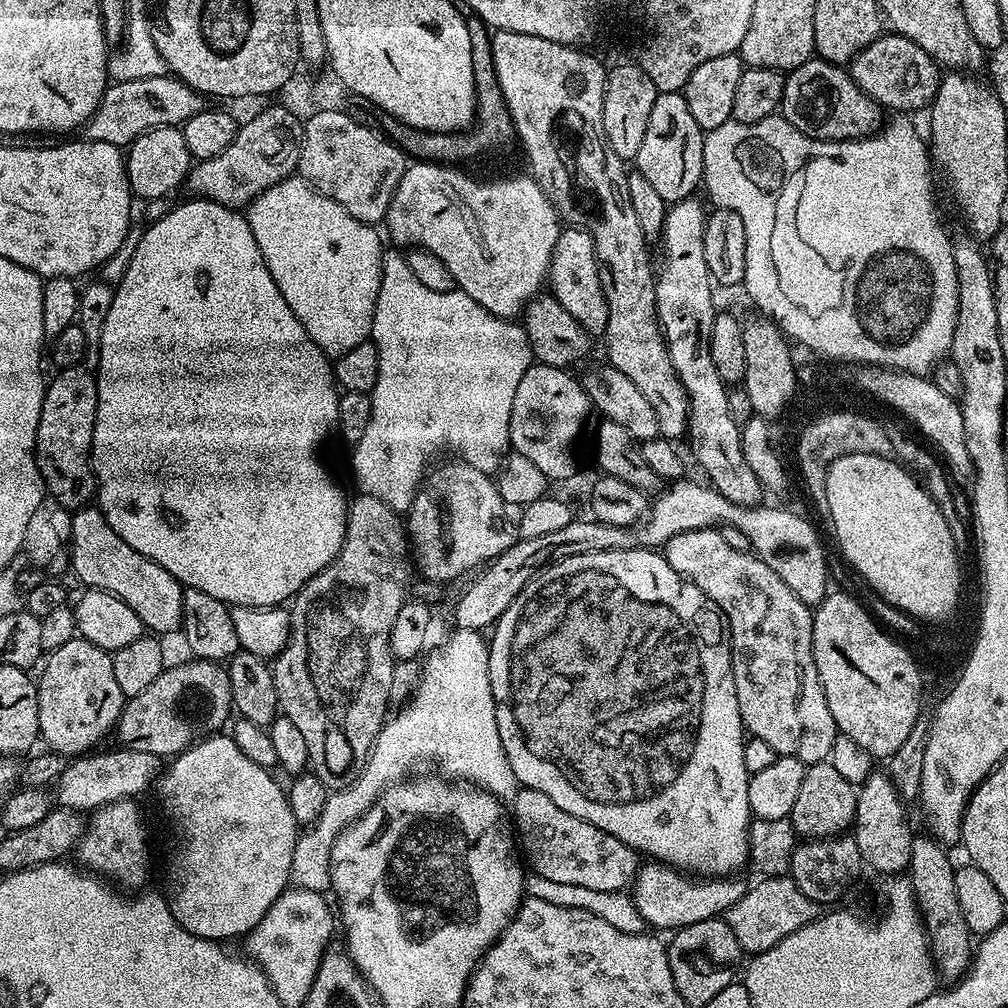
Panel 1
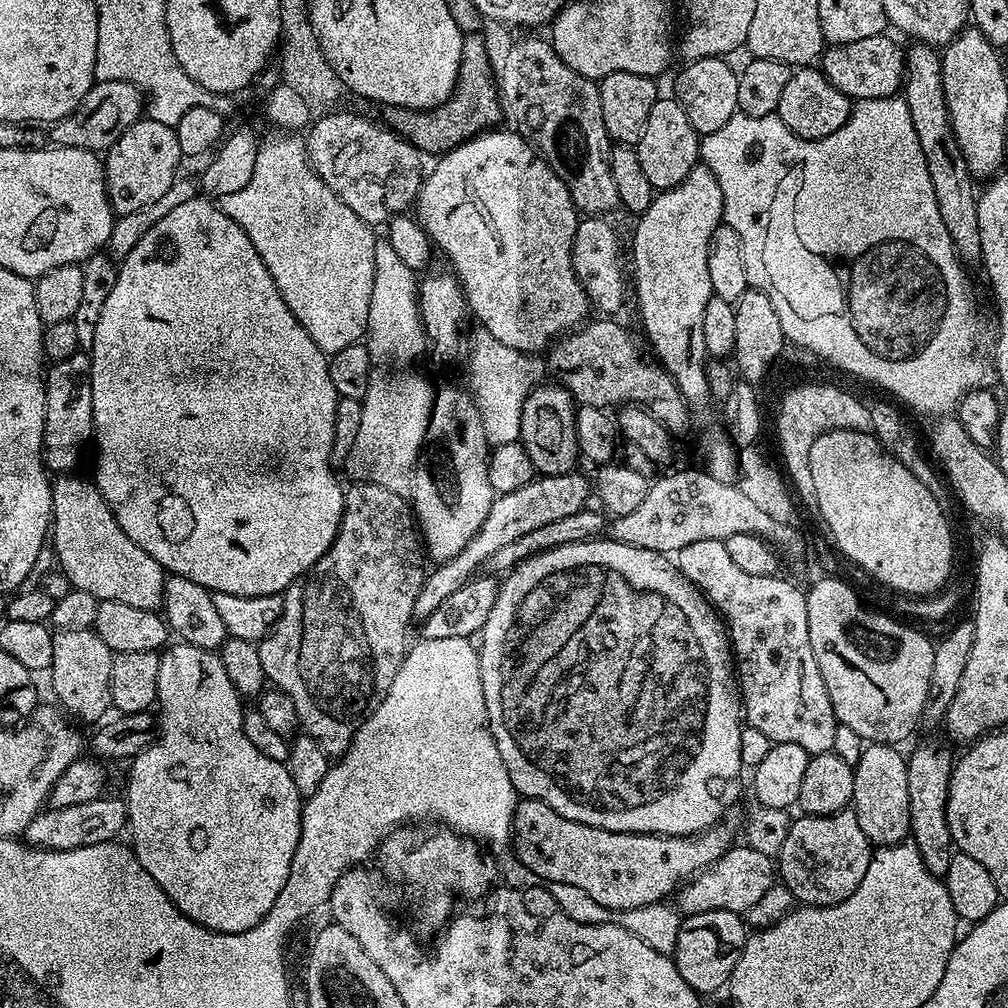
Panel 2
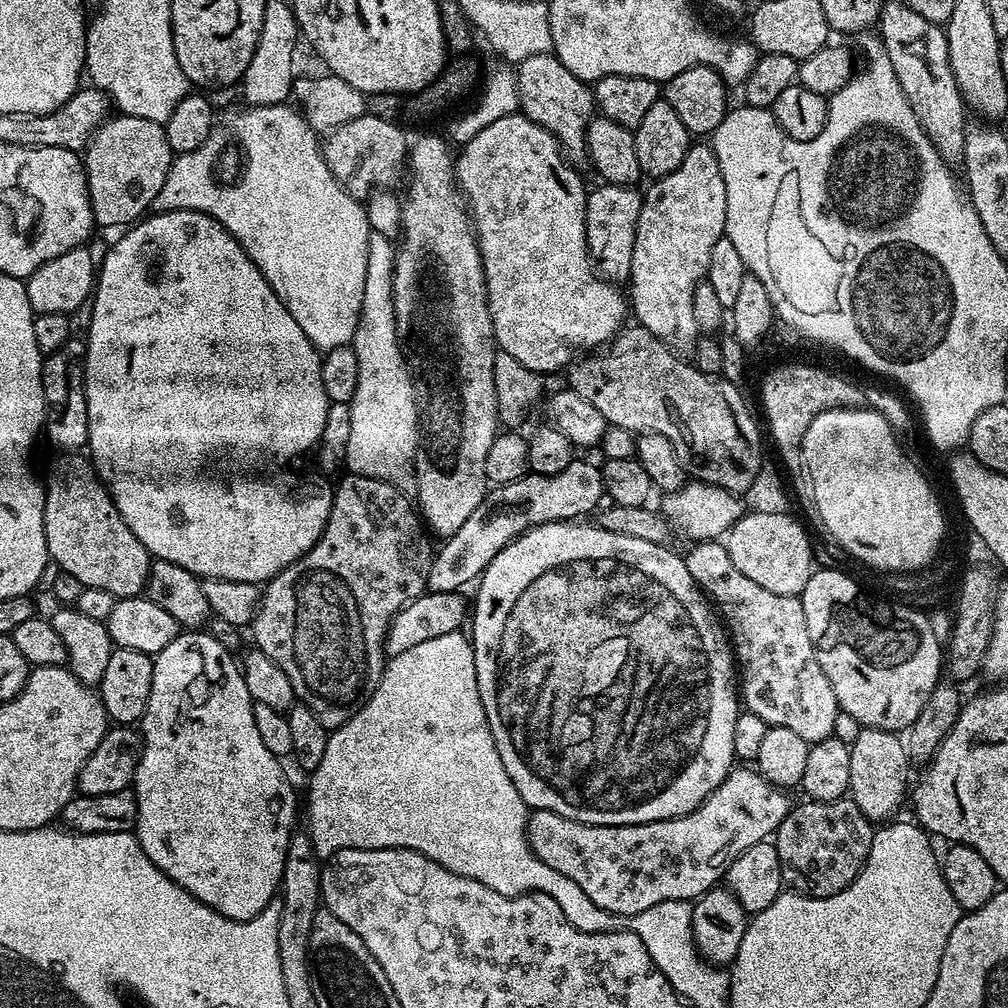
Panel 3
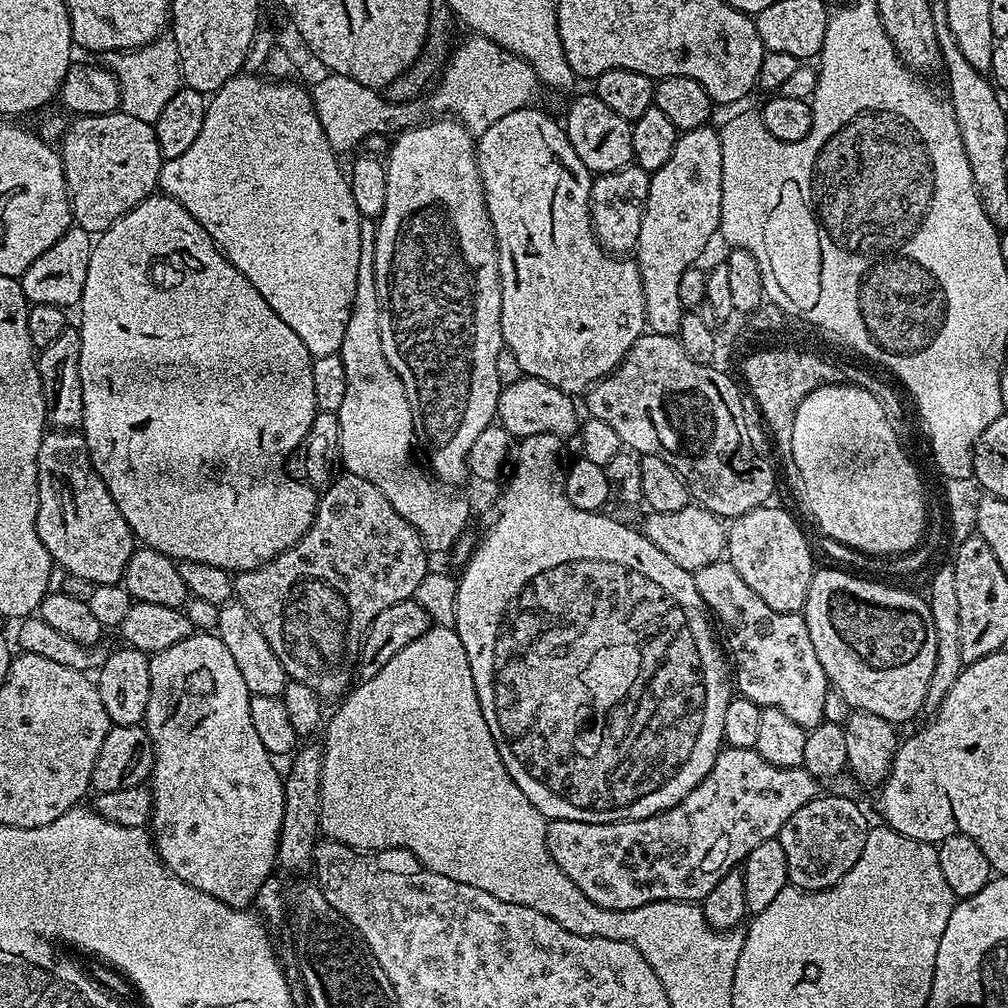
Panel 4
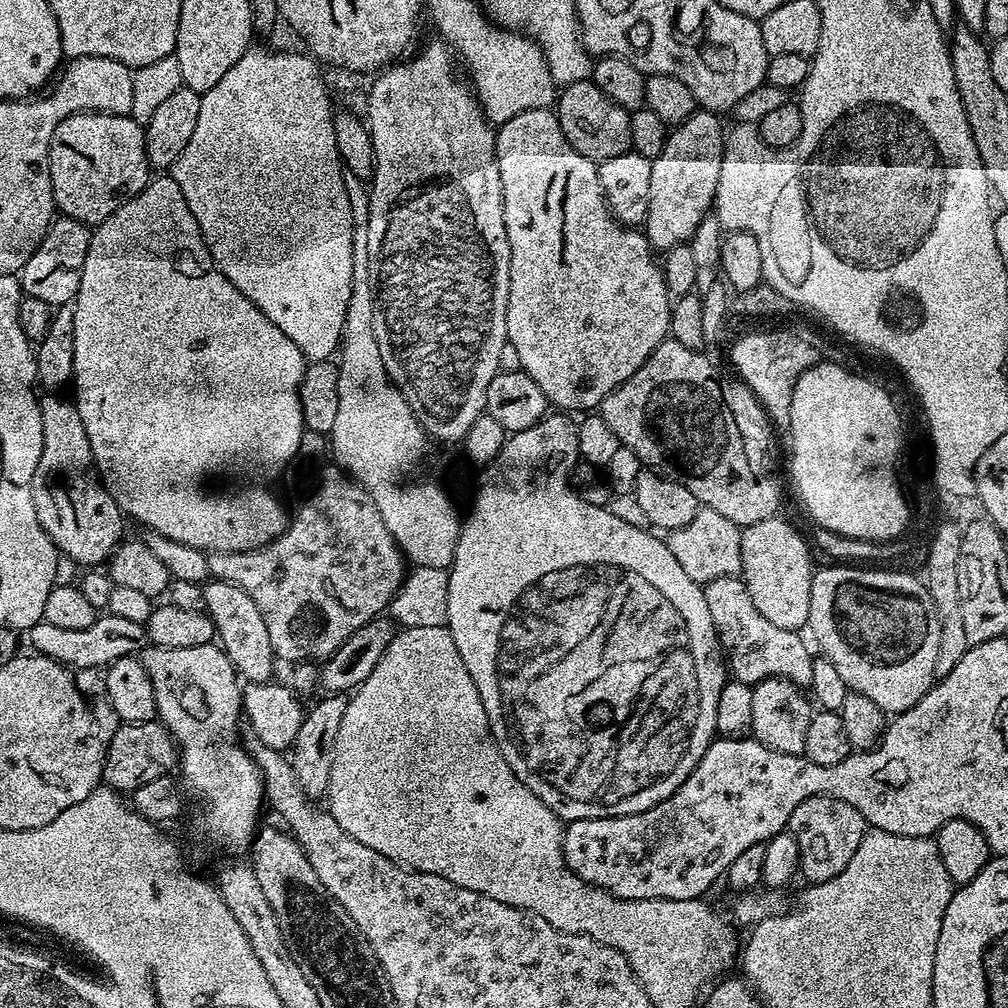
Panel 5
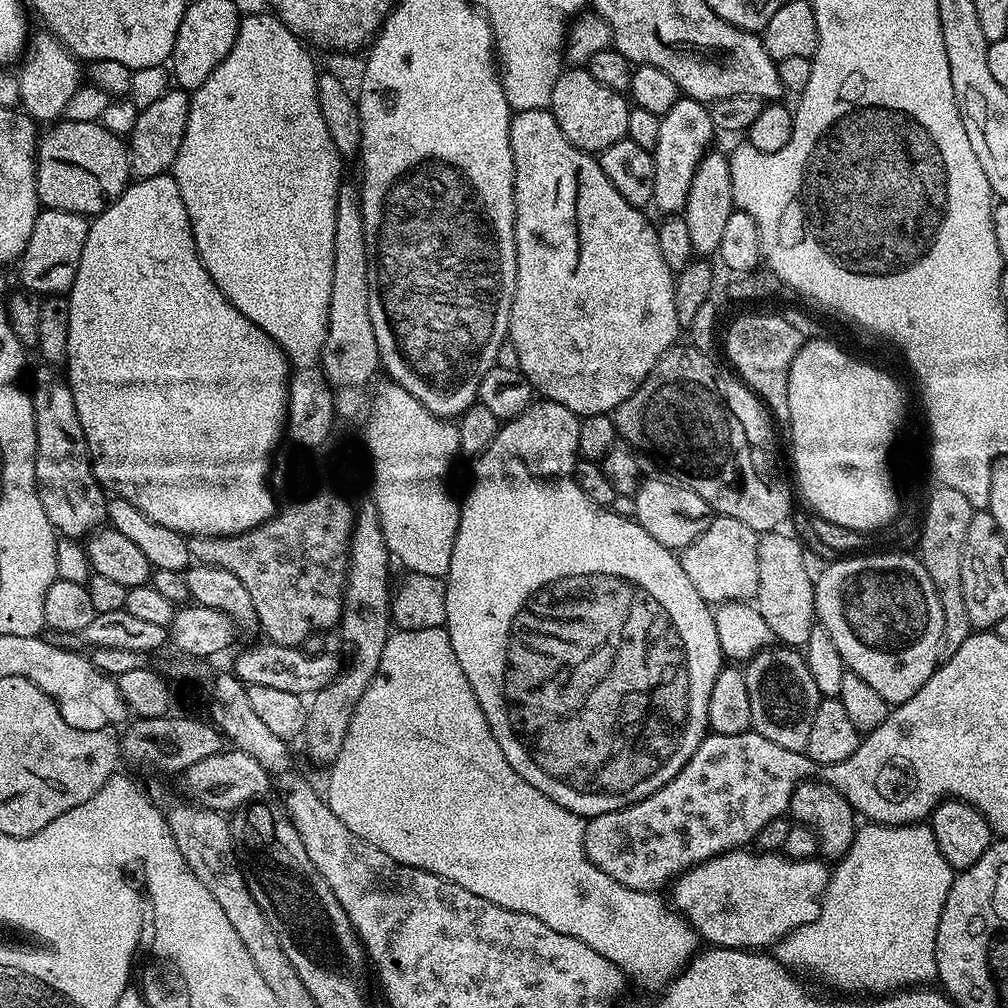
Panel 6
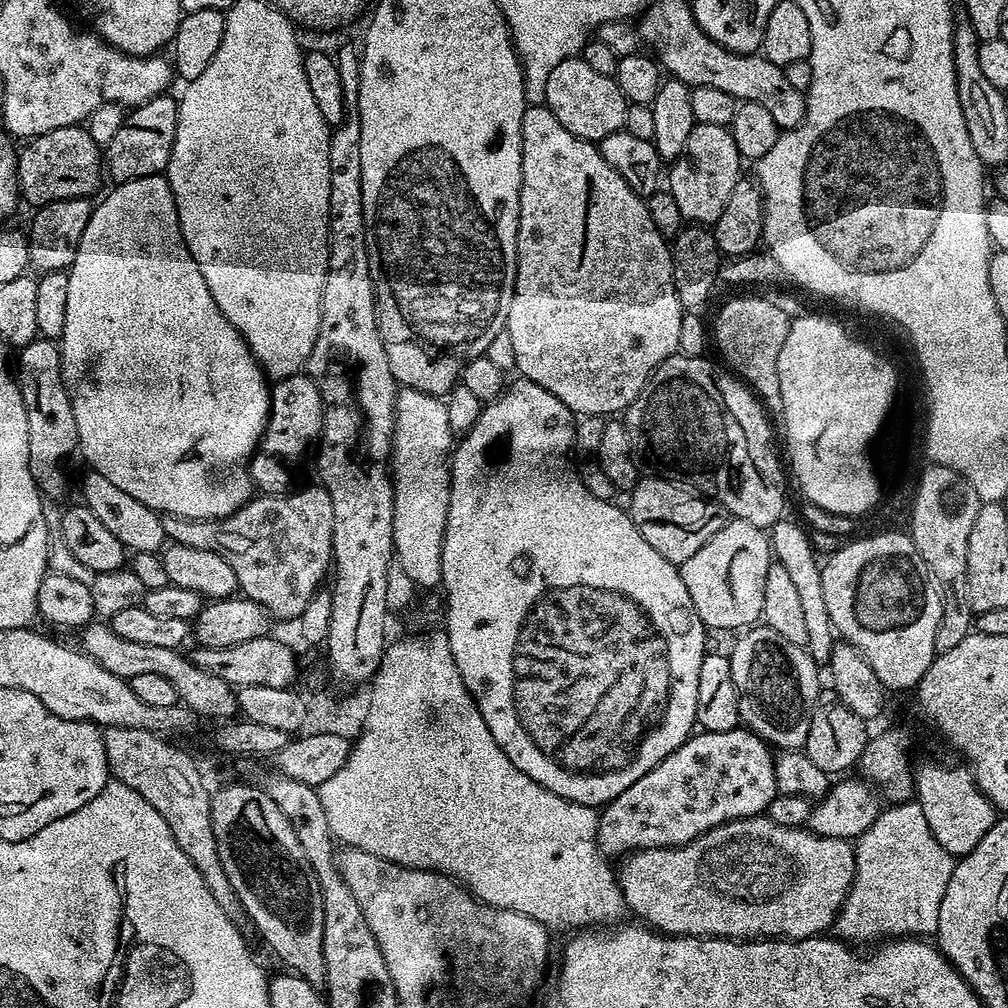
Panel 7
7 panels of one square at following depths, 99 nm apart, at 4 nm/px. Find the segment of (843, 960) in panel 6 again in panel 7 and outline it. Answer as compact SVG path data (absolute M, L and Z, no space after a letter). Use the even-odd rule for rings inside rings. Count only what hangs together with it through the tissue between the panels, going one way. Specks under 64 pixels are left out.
M915 803L894 804L885 807L870 826L855 841L856 849L856 877L852 879L850 890L842 902L840 912L836 915L834 932L839 939L845 942L857 942L856 940L872 940L871 942L887 942L893 938L928 938L938 930L938 909L942 906L942 897L946 895L946 886L950 886L950 874L954 874L956 860L942 846L938 846L938 838L930 834L930 826L926 826L926 818L922 810Z

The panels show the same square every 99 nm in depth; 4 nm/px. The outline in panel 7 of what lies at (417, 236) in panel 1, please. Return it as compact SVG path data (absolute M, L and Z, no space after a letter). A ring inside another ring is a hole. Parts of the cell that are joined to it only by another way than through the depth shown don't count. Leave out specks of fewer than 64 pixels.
M529 106L524 110L522 118L522 190L520 191L520 225L518 226L518 234L516 235L516 285L514 286L514 298L510 302L510 314L508 315L507 331L510 334L510 343L514 345L514 362L516 363L515 371L521 377L530 382L534 382L538 386L542 386L542 390L550 390L550 394L554 394L554 398L558 398L558 402L562 402L577 417L582 416L603 416L605 418L615 417L617 414L623 413L630 405L636 401L642 394L642 390L648 385L648 379L651 378L656 367L666 358L677 355L678 352L678 330L682 330L682 318L686 309L680 305L680 299L676 293L674 286L674 278L672 277L672 253L670 251L669 241L658 230L658 226L654 226L654 218L650 218L650 210L646 203L645 197L634 194L634 190L630 190L630 186L626 186L626 181L622 179L622 174L618 174L618 170L614 170L614 166L610 166L610 162L606 162L606 158L602 158L599 147L591 140L583 140L574 134L570 134L570 130L566 130L566 126L562 126L562 122L558 122L558 118L554 118L554 114L546 106Z

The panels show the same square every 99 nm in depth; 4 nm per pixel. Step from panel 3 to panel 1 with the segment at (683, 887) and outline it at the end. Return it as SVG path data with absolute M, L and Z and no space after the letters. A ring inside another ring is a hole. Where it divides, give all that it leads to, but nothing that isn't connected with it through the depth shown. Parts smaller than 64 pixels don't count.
M517 787L516 795L510 800L510 820L514 825L514 836L518 841L519 851L520 848L524 851L523 859L526 864L528 859L527 867L532 867L542 879L548 880L549 885L586 886L586 890L622 892L636 879L636 872L642 863L636 849L614 838L614 834L606 834L606 830L582 818L574 818L574 814L566 814L566 810L562 810L562 806L558 806L551 798L546 798L542 790Z

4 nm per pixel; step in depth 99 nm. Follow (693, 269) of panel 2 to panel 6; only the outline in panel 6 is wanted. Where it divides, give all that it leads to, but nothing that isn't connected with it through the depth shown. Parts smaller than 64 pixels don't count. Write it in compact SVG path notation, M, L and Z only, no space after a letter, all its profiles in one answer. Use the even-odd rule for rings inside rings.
M676 100L665 116L660 117L658 142L654 149L654 194L652 204L660 214L680 214L684 211L686 194L694 178L694 170L704 153L709 151L714 135L709 109L699 100Z

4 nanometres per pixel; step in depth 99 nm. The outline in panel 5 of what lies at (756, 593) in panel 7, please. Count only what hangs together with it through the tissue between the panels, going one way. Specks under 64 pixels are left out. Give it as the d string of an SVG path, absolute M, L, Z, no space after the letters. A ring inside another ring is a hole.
M701 507L686 527L674 528L667 533L666 543L670 554L674 554L674 558L678 558L678 564L682 570L685 570L686 574L689 574L691 580L699 584L705 584L714 578L737 575L741 571L741 531L739 525L730 522L722 514L718 514L716 510Z

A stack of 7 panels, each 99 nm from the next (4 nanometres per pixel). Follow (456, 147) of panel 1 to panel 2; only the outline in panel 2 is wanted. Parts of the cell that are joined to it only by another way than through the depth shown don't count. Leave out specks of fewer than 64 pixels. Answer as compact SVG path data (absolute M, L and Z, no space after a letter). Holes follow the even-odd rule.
M483 31L464 33L456 89L450 94L450 98L446 98L446 102L442 102L436 108L422 110L383 105L383 127L410 142L425 157L432 156L431 158L439 158L464 141L493 131L499 125L496 123L505 119L506 113L504 105L500 102L498 72L494 64L492 68L492 56L488 53L484 35Z

